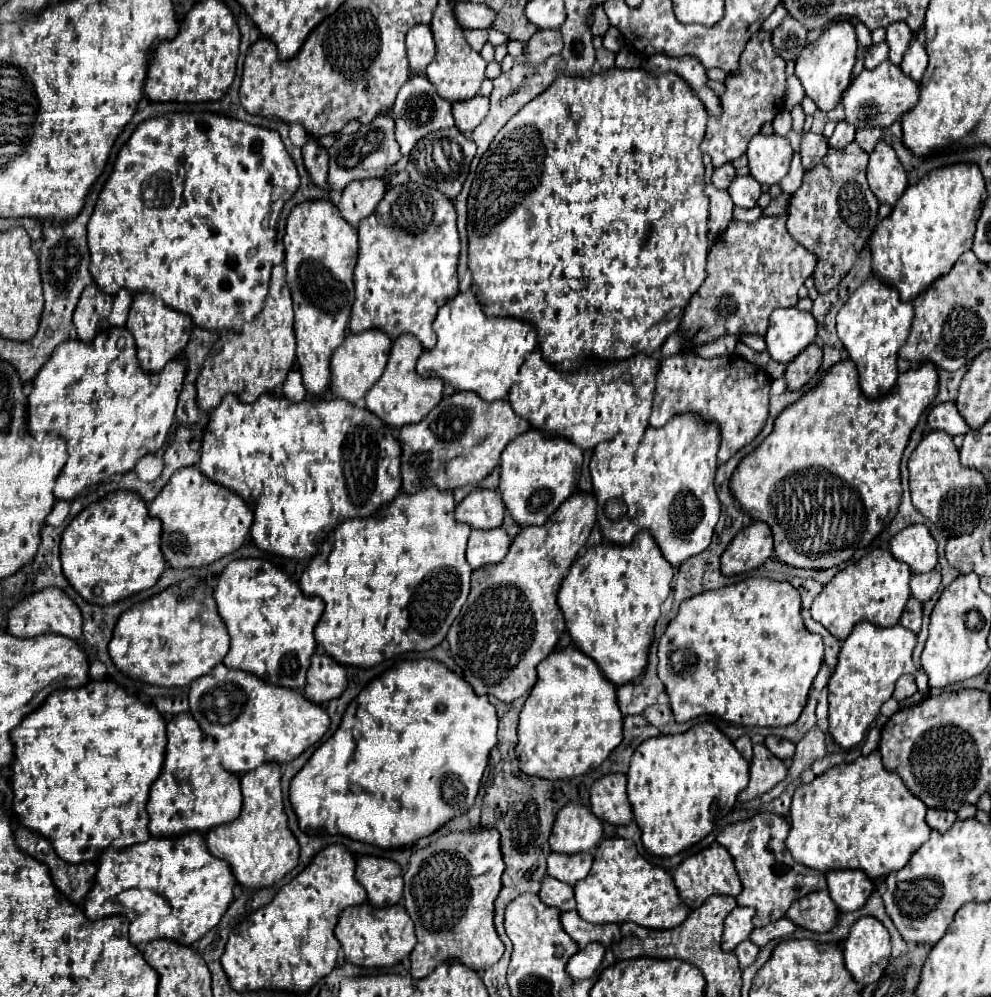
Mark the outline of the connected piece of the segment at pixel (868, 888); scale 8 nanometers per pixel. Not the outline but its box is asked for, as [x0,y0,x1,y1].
[826,871,874,913]

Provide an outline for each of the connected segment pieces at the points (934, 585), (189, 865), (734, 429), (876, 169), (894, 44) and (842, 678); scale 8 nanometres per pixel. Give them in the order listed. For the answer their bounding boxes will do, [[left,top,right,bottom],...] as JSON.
[[910,567,942,603],[84,831,236,947],[650,353,770,463],[868,141,908,207],[886,23,914,65],[828,621,916,749]]

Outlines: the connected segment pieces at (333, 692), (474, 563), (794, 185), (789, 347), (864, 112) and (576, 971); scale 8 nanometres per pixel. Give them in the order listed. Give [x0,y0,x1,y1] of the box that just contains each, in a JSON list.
[[304,653,346,703],[466,527,510,569],[779,153,805,195],[766,307,818,363],[842,61,918,129],[566,943,604,979]]

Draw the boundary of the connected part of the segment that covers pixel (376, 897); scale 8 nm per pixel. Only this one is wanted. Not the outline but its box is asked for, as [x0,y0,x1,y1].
[356,857,402,907]

